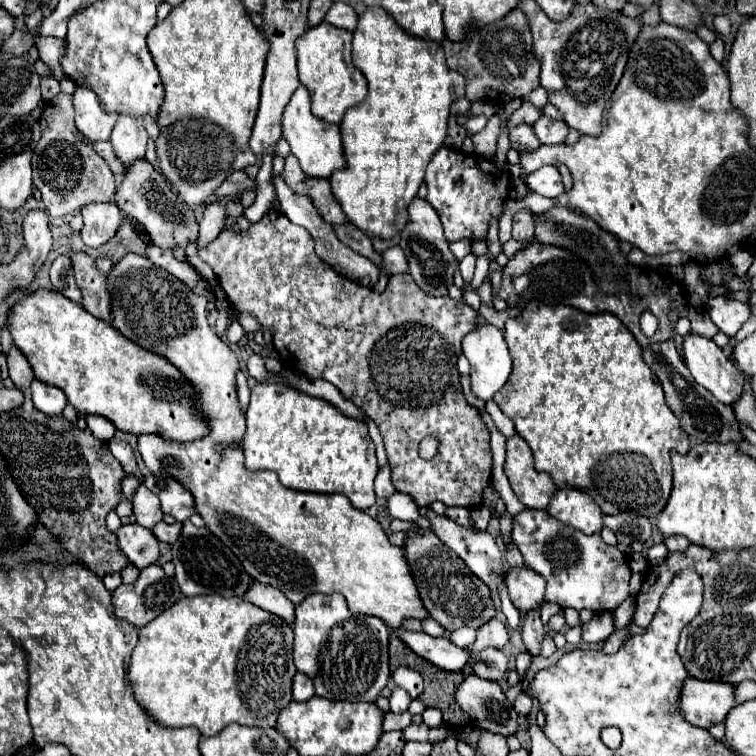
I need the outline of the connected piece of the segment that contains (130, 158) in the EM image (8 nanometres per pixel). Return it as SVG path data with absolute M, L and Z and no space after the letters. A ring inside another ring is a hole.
M119 116L109 142L113 144L115 156L125 166L129 166L129 164L145 158L147 140L149 140L149 136L145 132L143 120L137 120L131 116Z

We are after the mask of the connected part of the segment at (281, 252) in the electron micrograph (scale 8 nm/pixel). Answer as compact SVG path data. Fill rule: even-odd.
M269 210L259 222L249 224L249 228L245 232L239 230L221 230L221 234L209 242L203 250L199 250L199 256L203 262L207 262L217 278L219 284L223 288L223 292L227 294L229 302L233 304L233 308L237 312L243 314L255 314L257 320L273 334L273 346L275 352L283 364L283 368L289 370L297 370L303 372L309 380L327 380L331 382L349 402L353 402L359 410L363 410L379 428L383 442L385 442L385 452L387 452L387 460L389 460L389 468L391 468L391 480L397 488L397 492L409 494L417 506L425 506L431 504L435 500L441 500L447 506L463 506L463 508L475 508L483 504L483 490L489 486L491 482L491 450L489 450L489 430L485 426L485 422L481 420L481 414L477 412L477 408L473 408L461 390L459 384L459 372L457 372L457 358L461 356L461 340L467 332L471 332L475 328L475 324L481 320L477 310L473 310L469 304L465 304L463 300L453 300L449 294L447 296L427 296L413 280L409 274L399 274L399 276L391 276L389 284L385 288L385 292L375 292L371 288L363 288L359 284L355 284L353 280L347 280L345 276L337 274L329 264L325 264L323 260L319 260L313 252L313 238L309 236L309 232L305 232L305 228L299 228L295 224L291 224L291 220L287 220L287 216L283 216L277 210ZM425 436L439 436L441 438L441 446L439 452L433 460L423 460L417 454L419 442Z

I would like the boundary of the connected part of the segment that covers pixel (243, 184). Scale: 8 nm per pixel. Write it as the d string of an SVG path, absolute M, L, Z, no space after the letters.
M233 172L231 176L227 176L227 180L219 186L217 196L233 196L233 194L241 194L243 190L253 188L255 190L255 182L247 178L245 172Z

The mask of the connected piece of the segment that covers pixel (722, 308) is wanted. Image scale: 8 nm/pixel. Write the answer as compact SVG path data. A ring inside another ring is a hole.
M727 296L709 298L707 304L709 304L709 316L711 316L711 320L729 338L733 338L737 334L737 330L743 326L743 322L747 322L747 318L751 316L749 304L731 300Z

